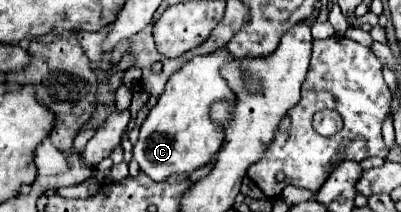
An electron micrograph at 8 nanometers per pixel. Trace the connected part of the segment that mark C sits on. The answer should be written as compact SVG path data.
M218 50L208 56L194 56L168 80L156 106L140 126L140 134L134 144L134 160L154 182L164 182L172 174L194 172L218 154L222 130L210 120L208 110L212 102L232 98L228 84L220 76L220 66L228 60L230 54L226 50Z

